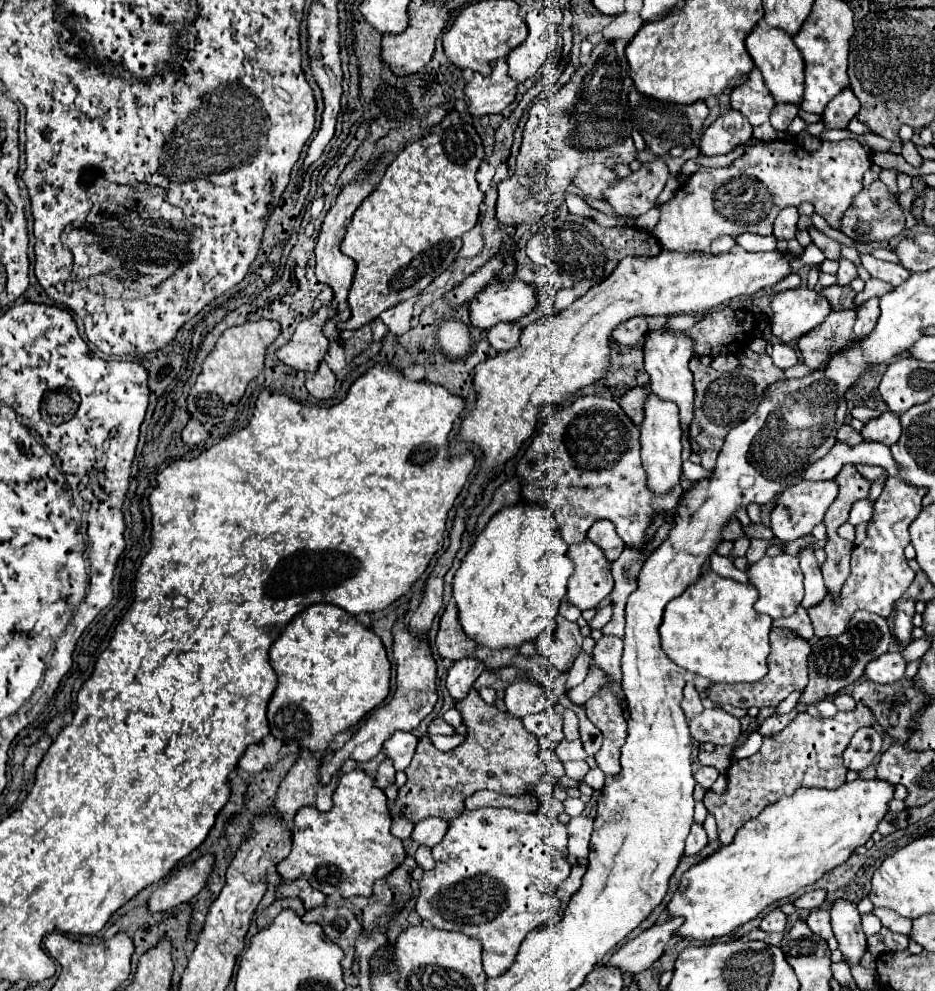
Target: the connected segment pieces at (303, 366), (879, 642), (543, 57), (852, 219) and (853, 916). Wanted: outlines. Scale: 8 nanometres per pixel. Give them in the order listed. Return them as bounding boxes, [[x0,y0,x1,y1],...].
[[276,305,336,373],[800,611,892,705],[506,11,558,83],[840,179,904,243],[830,899,866,965]]

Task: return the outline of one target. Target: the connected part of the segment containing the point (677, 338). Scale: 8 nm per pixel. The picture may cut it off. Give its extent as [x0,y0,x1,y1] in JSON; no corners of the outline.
[644,325,694,427]

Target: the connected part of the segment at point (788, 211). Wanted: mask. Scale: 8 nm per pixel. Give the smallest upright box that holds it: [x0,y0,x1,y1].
[774,207,798,241]

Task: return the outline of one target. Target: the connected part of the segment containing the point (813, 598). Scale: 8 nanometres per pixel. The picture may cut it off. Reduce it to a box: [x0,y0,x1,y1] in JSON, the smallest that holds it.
[798,547,826,609]

